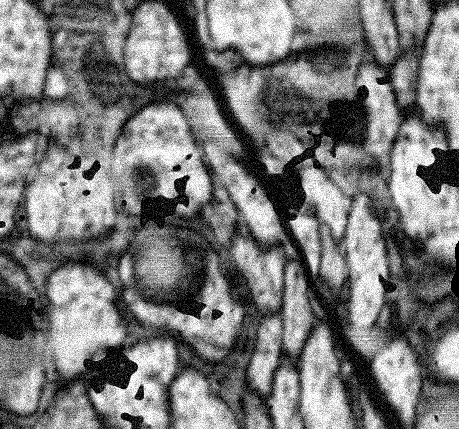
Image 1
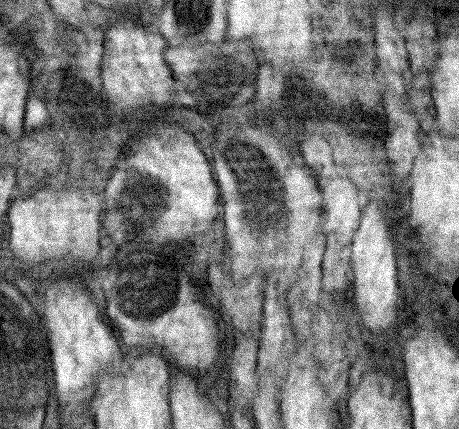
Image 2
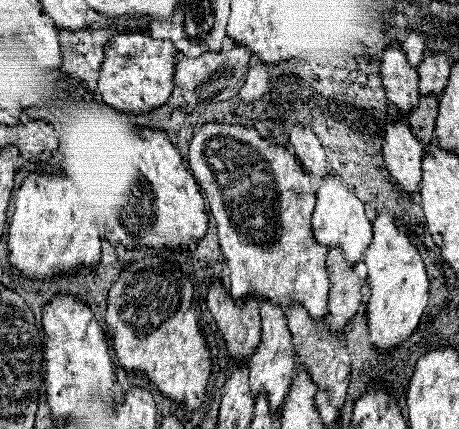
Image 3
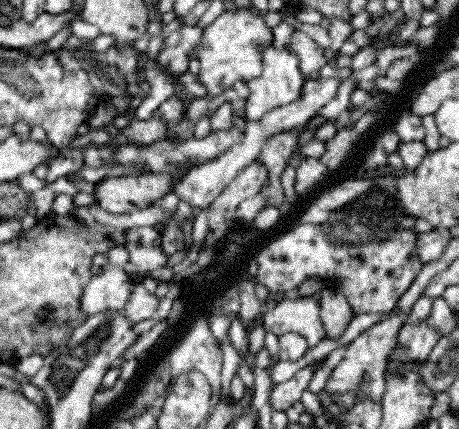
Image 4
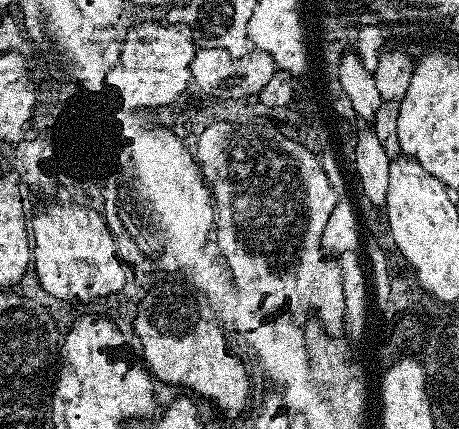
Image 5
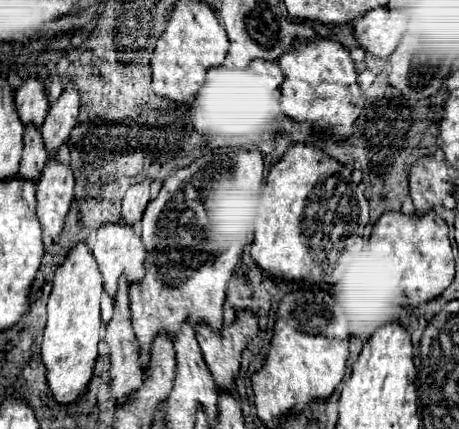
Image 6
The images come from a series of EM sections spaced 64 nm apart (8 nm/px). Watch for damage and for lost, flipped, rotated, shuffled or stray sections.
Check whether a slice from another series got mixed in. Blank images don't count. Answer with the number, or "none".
4

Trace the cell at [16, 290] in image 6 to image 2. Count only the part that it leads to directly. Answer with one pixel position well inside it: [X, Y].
[445, 198]

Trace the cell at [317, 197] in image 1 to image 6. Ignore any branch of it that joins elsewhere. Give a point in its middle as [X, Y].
[117, 247]

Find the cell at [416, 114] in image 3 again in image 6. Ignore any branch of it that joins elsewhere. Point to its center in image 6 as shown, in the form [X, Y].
[35, 156]

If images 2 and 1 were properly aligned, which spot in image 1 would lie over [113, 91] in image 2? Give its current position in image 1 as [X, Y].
[130, 72]

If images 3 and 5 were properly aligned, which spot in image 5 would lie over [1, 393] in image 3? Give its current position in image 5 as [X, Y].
[6, 401]

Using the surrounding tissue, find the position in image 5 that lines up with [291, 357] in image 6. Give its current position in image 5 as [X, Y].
[204, 359]

